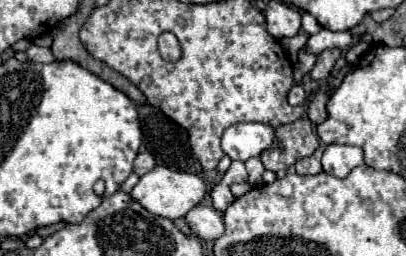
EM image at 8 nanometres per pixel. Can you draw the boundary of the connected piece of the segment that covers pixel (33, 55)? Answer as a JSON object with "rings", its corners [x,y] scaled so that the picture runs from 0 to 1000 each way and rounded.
{"rings":[[[76,172],[76,180],[62,195],[62,211],[67,211],[67,227],[71,227],[76,242],[101,242],[101,250],[116,250],[116,242],[131,242],[131,234],[135,234],[121,188],[91,180],[91,172]]]}

